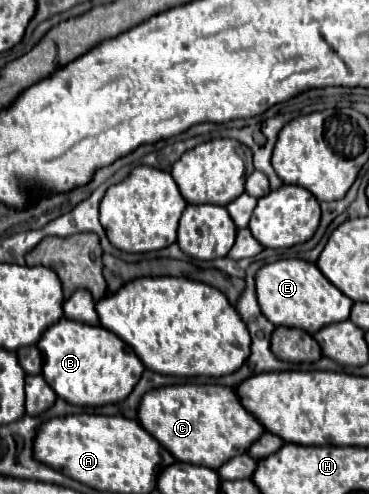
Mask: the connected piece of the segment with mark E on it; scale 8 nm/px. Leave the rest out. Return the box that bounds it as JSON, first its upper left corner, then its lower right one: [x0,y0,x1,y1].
[255,258,353,334]

